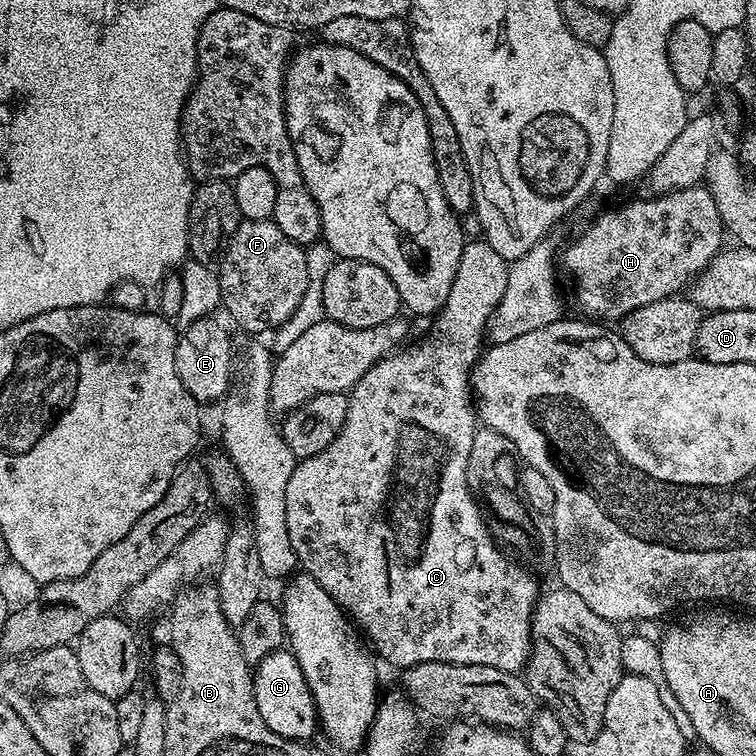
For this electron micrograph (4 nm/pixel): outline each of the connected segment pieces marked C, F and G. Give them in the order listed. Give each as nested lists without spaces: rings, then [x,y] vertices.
[[[477,238],[473,244],[472,241],[465,243],[462,258],[458,262],[458,274],[454,274],[454,286],[450,286],[450,298],[446,298],[434,317],[436,329],[432,332],[432,341],[429,344],[420,344],[417,348],[405,347],[393,352],[391,356],[383,356],[377,364],[370,366],[370,370],[366,370],[366,374],[362,374],[359,382],[350,389],[346,422],[338,438],[334,438],[334,442],[330,442],[330,446],[326,446],[322,454],[300,460],[294,474],[290,474],[290,482],[286,484],[284,491],[286,534],[290,534],[290,546],[296,555],[297,565],[314,577],[355,621],[359,631],[378,653],[379,659],[393,664],[397,670],[409,668],[418,662],[454,662],[494,666],[494,670],[519,673],[527,665],[528,654],[532,650],[532,612],[542,595],[542,588],[536,585],[536,580],[527,572],[527,567],[519,568],[508,561],[509,553],[501,547],[490,528],[488,532],[484,525],[485,513],[472,489],[468,487],[470,446],[474,446],[474,434],[478,427],[472,370],[485,347],[490,318],[502,302],[502,294],[506,294],[508,266],[509,261],[504,260],[502,254],[498,254],[498,250],[494,250],[483,239]]]
[[[241,219],[238,230],[234,230],[234,238],[230,238],[228,249],[218,261],[218,275],[220,279],[221,298],[223,311],[228,311],[228,316],[241,328],[244,332],[268,332],[281,328],[290,318],[290,314],[294,314],[294,310],[298,306],[298,302],[302,302],[302,294],[306,294],[306,286],[308,285],[308,271],[306,270],[306,251],[301,245],[295,244],[290,238],[286,238],[286,234],[282,234],[282,230],[278,230],[275,219],[270,220],[245,220]]]
[[[282,647],[274,654],[266,654],[266,658],[254,665],[252,685],[254,702],[258,702],[258,714],[262,714],[262,722],[266,722],[274,734],[282,734],[282,738],[301,742],[313,739],[311,736],[318,732],[315,700],[293,652]]]

